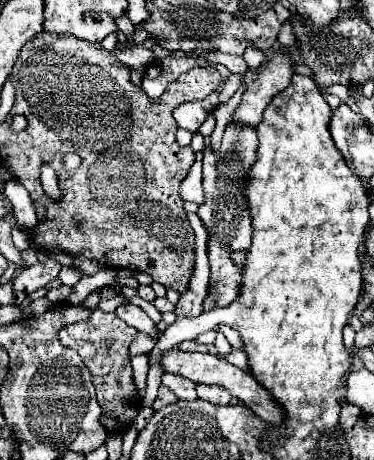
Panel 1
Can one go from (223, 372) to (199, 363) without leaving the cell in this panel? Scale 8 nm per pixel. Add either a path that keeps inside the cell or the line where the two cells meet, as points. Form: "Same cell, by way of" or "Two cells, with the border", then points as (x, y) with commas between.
Same cell, by way of (207, 374)

